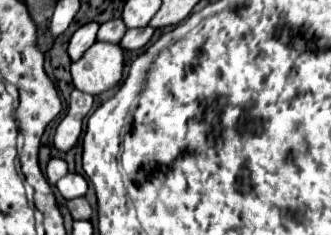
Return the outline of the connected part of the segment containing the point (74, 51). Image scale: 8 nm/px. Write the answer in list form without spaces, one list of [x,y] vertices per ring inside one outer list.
[[[90,22],[90,24],[84,24],[76,30],[76,34],[72,36],[72,40],[68,44],[68,54],[72,60],[80,60],[82,54],[96,42],[98,28],[100,28],[98,22]]]

